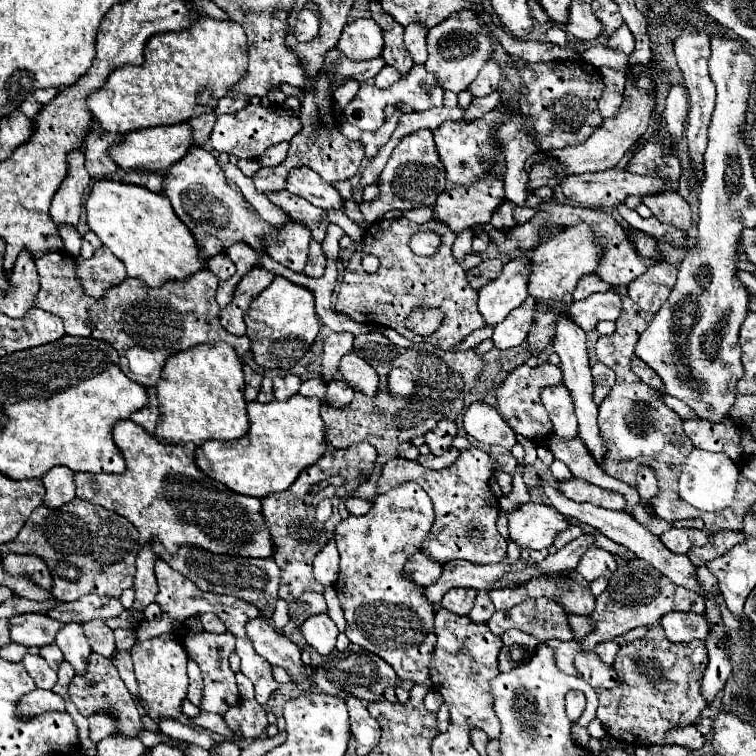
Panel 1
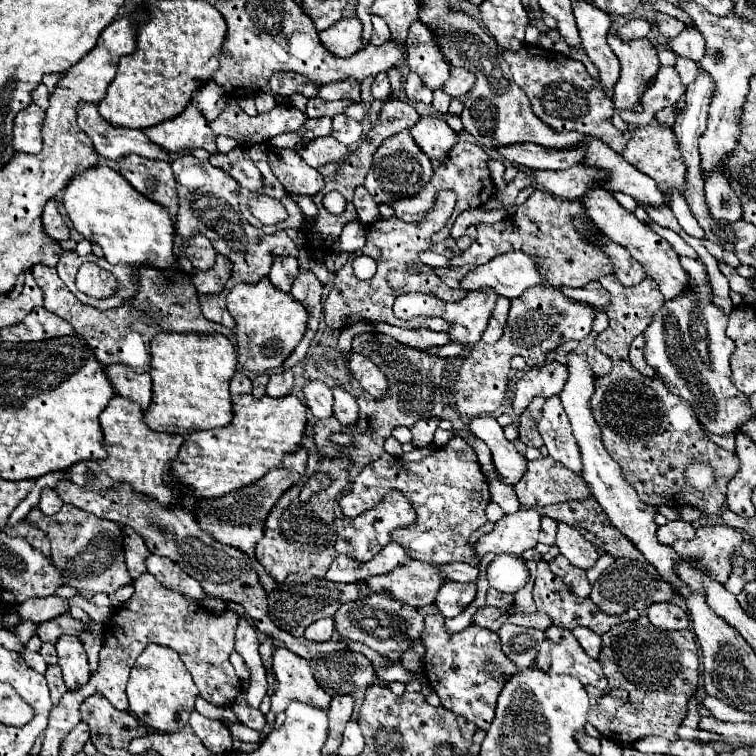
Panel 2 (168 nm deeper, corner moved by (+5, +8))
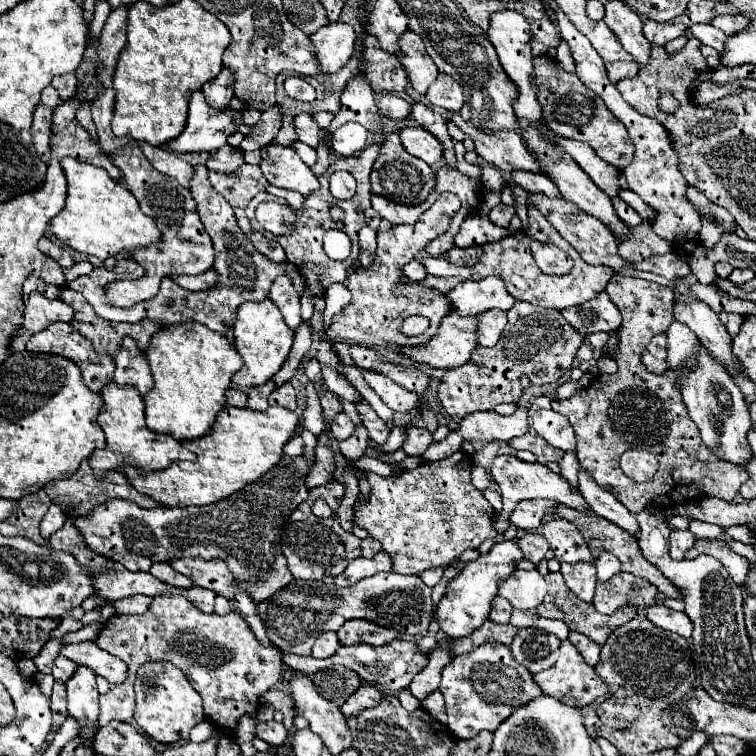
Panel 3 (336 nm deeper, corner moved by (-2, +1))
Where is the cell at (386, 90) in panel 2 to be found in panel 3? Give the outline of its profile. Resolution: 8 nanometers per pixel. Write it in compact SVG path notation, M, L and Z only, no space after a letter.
M385 93L381 99L379 99L379 113L389 117L389 119L395 119L395 121L403 121L409 117L411 113L411 105L395 95L395 93Z

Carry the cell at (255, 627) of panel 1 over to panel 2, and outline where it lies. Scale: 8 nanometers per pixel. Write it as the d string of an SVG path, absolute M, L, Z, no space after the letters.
M278 648L272 658L272 668L278 680L278 686L272 694L272 712L284 712L290 700L306 702L322 710L330 706L332 698L316 684L312 670L304 658L298 658L286 648Z

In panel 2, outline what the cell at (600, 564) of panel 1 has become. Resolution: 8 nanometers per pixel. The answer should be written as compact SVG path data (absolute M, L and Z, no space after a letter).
M558 522L558 532L556 532L556 542L554 546L558 546L560 554L564 554L574 566L588 570L590 566L594 566L594 562L598 560L598 552L594 548L594 544L590 544L578 530L574 530L572 526Z

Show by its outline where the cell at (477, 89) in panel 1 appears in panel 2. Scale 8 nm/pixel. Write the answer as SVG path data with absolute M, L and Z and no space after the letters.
M452 68L448 82L444 82L442 86L442 92L446 92L452 98L458 98L466 94L466 90L470 90L472 84L474 84L474 74L470 74L464 68Z

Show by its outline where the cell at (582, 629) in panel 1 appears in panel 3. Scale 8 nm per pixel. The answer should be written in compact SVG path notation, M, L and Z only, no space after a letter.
M549 573L545 579L547 579L547 585L549 585L549 591L547 591L543 603L537 607L537 613L539 613L541 617L559 619L559 621L567 623L567 627L569 627L571 631L583 633L583 635L591 637L595 643L599 643L599 645L603 645L603 643L607 641L607 637L613 633L613 629L617 629L619 625L625 625L625 623L629 623L631 619L637 617L637 609L633 609L633 607L619 609L619 611L613 613L613 615L603 615L603 613L595 611L593 603L585 603L585 601L581 601L579 597L573 597L573 593L569 593L569 587L565 585L561 573Z

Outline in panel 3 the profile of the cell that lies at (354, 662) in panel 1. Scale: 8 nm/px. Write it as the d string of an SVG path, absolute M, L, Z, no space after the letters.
M337 665L317 671L313 675L313 683L325 699L333 701L335 705L343 705L345 699L361 687L361 677L357 677L357 673L351 669Z

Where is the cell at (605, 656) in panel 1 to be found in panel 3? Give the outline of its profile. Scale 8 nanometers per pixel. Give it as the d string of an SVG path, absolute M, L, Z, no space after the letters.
M571 631L567 639L579 649L579 653L585 657L585 661L587 661L589 665L597 665L601 647L599 647L595 641L591 641L589 637L585 637L585 635L581 635L581 633L575 633L575 631Z

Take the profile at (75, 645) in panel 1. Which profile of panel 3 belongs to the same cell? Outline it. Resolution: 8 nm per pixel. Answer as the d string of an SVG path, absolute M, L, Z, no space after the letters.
M79 665L73 677L65 685L67 685L67 711L71 717L75 717L85 725L79 737L91 741L99 713L99 703L97 703L99 691L95 685L95 673L89 667Z

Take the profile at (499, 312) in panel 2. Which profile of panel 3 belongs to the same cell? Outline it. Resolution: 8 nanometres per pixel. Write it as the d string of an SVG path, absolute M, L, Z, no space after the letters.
M489 309L485 313L479 315L479 335L477 341L483 347L493 347L497 345L503 329L507 325L507 313L499 311L499 309Z

